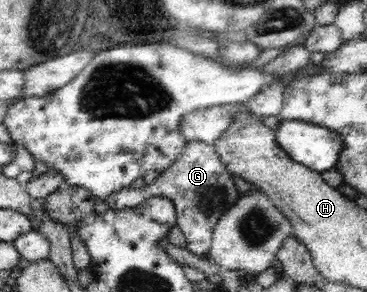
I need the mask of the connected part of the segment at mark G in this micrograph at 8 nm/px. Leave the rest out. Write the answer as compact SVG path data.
M192 141L184 145L176 161L159 173L154 183L144 184L140 188L128 185L120 191L110 193L104 201L112 209L123 210L142 205L149 197L170 197L177 213L177 225L187 242L187 249L205 259L209 253L217 221L235 204L238 196L232 173L226 169L224 162L216 153L216 146L202 141Z

